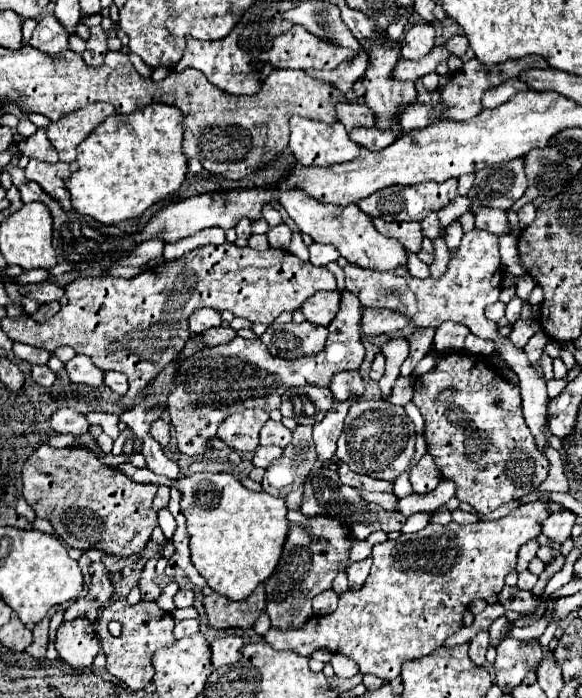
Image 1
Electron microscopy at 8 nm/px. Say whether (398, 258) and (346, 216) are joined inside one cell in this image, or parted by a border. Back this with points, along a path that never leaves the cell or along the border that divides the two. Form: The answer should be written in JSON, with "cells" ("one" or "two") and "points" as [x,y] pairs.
{"cells":"one","points":[[358,244]]}

